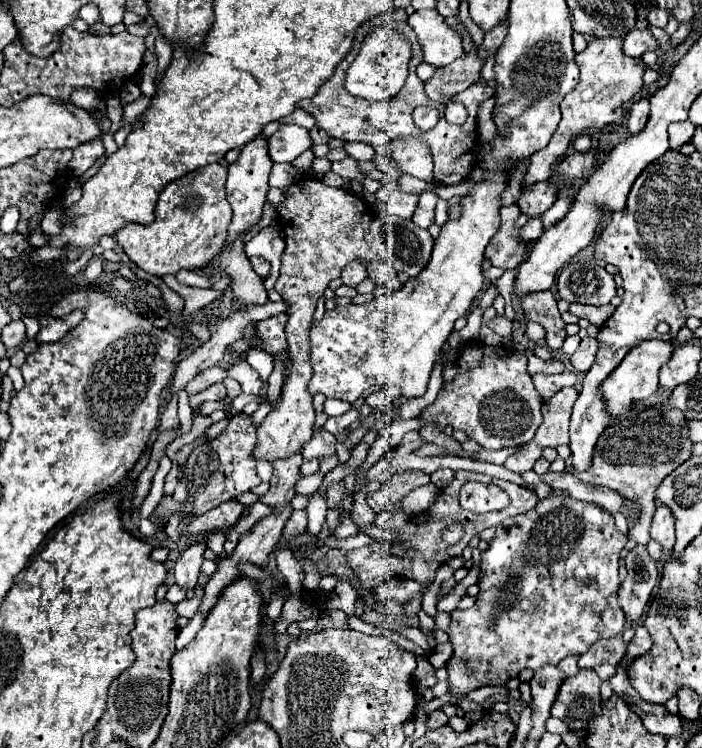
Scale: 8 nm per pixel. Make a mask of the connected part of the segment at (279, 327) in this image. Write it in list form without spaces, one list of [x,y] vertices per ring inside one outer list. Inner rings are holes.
[[[281,313],[281,315],[275,315],[263,323],[257,323],[257,333],[261,337],[261,347],[263,351],[267,353],[277,353],[281,349],[287,349],[287,343],[285,343],[285,333],[283,333],[283,327],[285,327],[285,321],[287,321],[287,315]]]

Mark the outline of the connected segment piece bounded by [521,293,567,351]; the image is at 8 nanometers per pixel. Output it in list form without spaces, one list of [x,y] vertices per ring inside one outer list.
[[[527,295],[521,303],[523,313],[529,321],[537,321],[545,327],[547,331],[547,347],[551,351],[559,351],[567,333],[565,333],[565,323],[561,319],[561,313],[557,309],[557,299],[555,295]]]

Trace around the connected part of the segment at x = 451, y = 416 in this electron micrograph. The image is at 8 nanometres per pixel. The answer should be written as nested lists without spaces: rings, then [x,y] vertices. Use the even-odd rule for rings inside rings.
[[[465,345],[461,347],[457,369],[457,377],[443,385],[435,403],[423,409],[425,425],[439,423],[441,429],[453,425],[453,429],[465,431],[467,437],[487,449],[521,447],[533,439],[541,425],[541,395],[527,373],[527,357],[515,357],[501,345]]]

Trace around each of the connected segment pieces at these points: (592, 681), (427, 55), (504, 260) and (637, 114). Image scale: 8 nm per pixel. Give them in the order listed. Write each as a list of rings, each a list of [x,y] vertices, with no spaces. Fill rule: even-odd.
[[[579,669],[575,677],[563,681],[551,715],[563,719],[573,731],[585,729],[601,711],[599,687],[601,679],[593,669]]]
[[[435,9],[415,11],[407,23],[419,37],[425,63],[445,67],[465,55],[459,35],[447,27],[445,19]]]
[[[517,205],[504,206],[500,209],[501,224],[485,250],[485,258],[493,267],[513,269],[519,267],[525,255],[525,241],[519,237],[517,217],[521,215]]]
[[[641,99],[641,101],[633,103],[633,107],[629,111],[629,123],[627,123],[629,131],[639,133],[645,127],[647,119],[649,119],[649,99]]]

